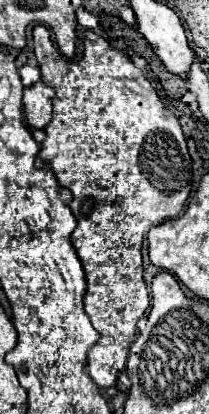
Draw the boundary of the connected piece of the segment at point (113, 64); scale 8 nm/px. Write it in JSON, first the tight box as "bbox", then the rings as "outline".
{"bbox":[32,26,192,388],"outline":[[[44,26],[32,30],[34,54],[42,72],[42,82],[54,88],[54,116],[44,128],[46,140],[38,154],[40,162],[50,162],[58,182],[72,190],[74,202],[70,204],[78,226],[72,232],[72,244],[84,264],[88,290],[84,296],[84,308],[92,326],[100,332],[100,340],[88,350],[88,374],[92,380],[108,388],[116,384],[118,370],[124,368],[128,350],[136,338],[136,322],[150,306],[150,296],[142,278],[142,242],[144,234],[156,224],[168,218],[176,218],[190,196],[192,184],[192,160],[188,154],[182,126],[174,114],[166,110],[158,92],[150,80],[134,66],[132,58],[124,50],[112,48],[108,40],[86,32],[84,56],[80,62],[62,56]]]}

